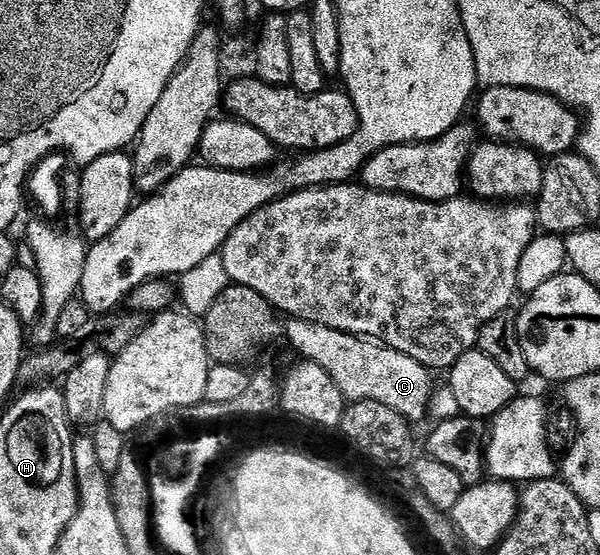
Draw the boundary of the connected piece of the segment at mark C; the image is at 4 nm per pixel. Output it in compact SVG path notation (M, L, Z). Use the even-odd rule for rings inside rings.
M287 317L284 322L284 338L290 341L299 359L320 364L328 376L340 388L347 403L376 400L376 404L388 404L392 412L400 412L412 424L430 414L431 371L420 365L412 356L391 350L380 342L359 338L357 334L340 332L324 324L312 324L308 320Z

